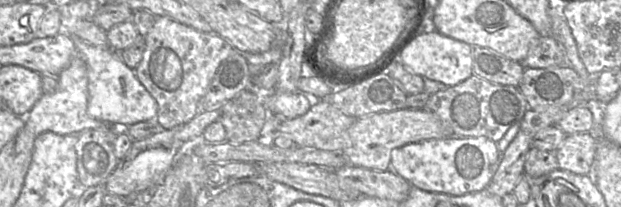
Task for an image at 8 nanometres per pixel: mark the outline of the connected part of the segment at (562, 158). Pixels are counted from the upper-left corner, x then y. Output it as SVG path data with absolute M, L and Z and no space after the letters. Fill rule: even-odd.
M590 133L566 135L554 152L558 168L577 175L588 175L596 152L596 142Z

